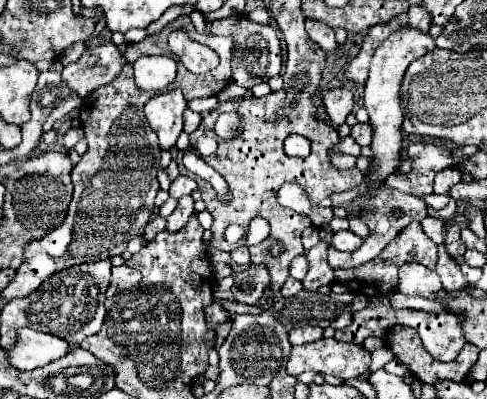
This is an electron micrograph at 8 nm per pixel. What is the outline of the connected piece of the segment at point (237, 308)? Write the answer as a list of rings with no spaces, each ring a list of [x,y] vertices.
[[[220,300],[219,303],[223,306],[225,310],[230,313],[231,318],[237,314],[252,314],[258,315],[262,310],[258,307],[239,303],[239,302],[230,302],[228,300]]]

